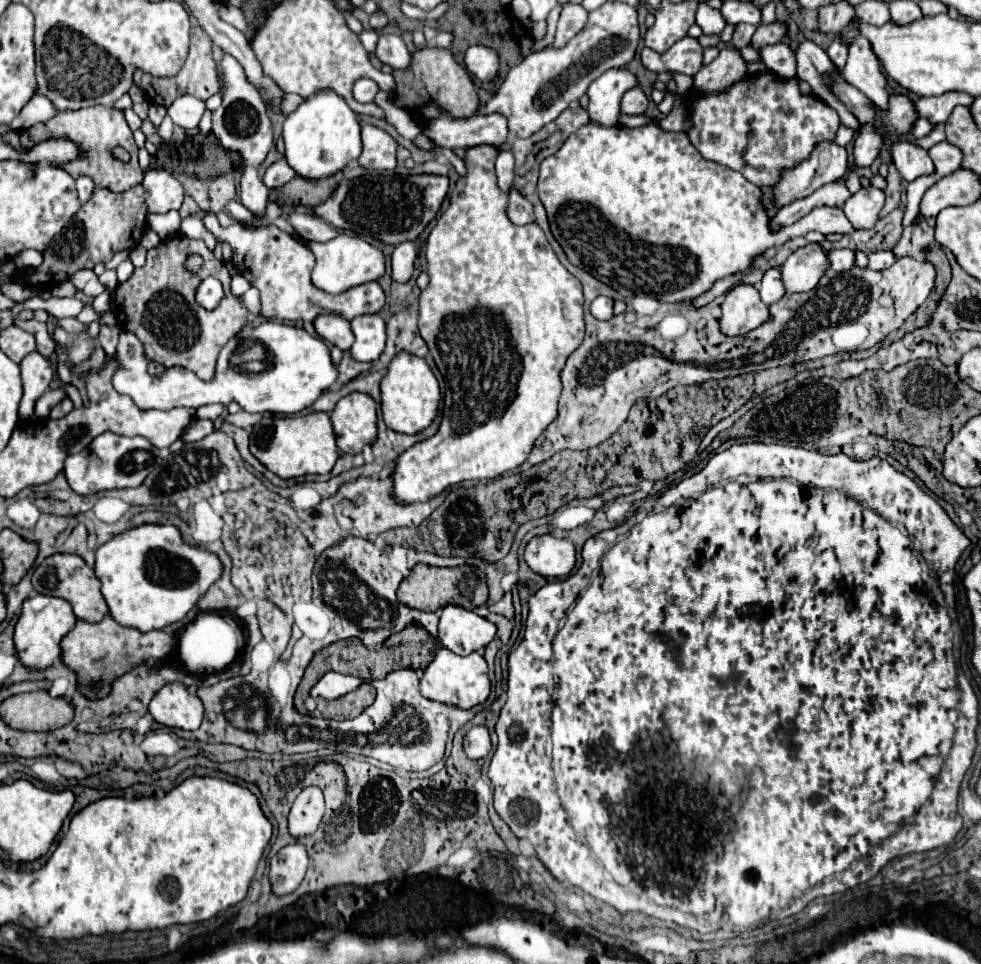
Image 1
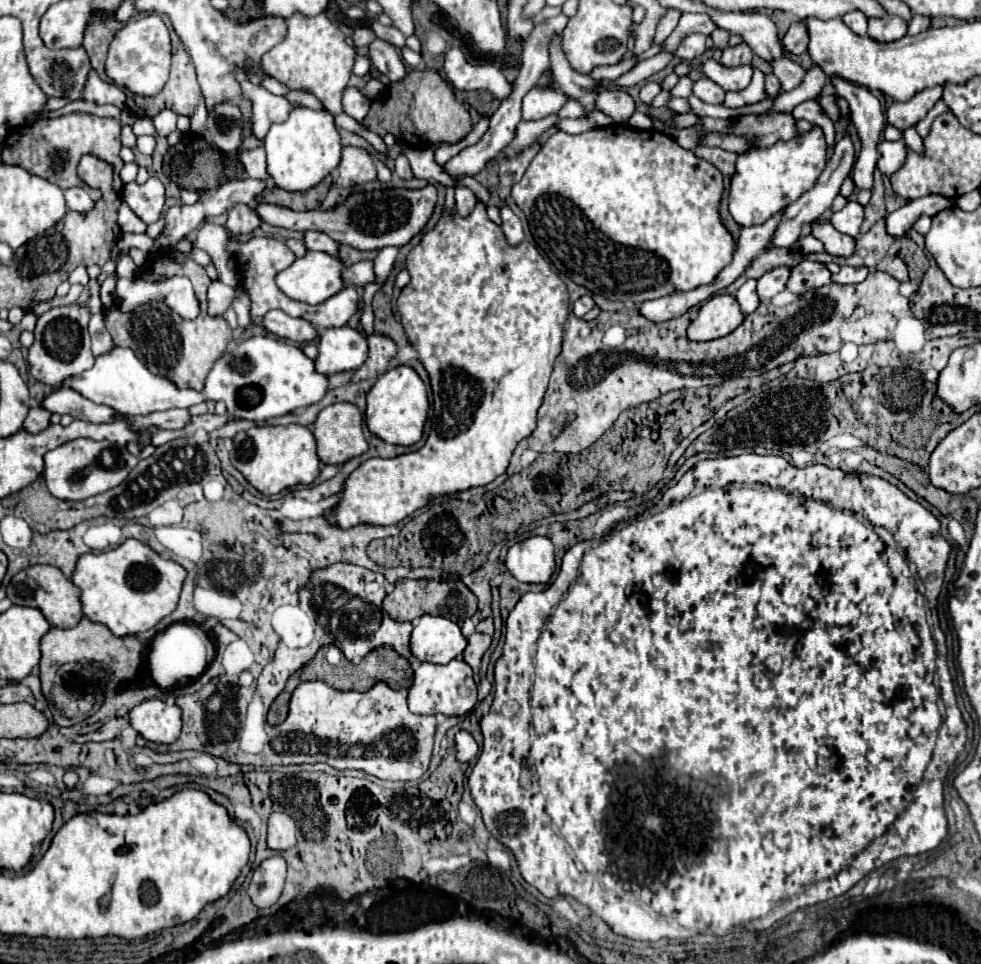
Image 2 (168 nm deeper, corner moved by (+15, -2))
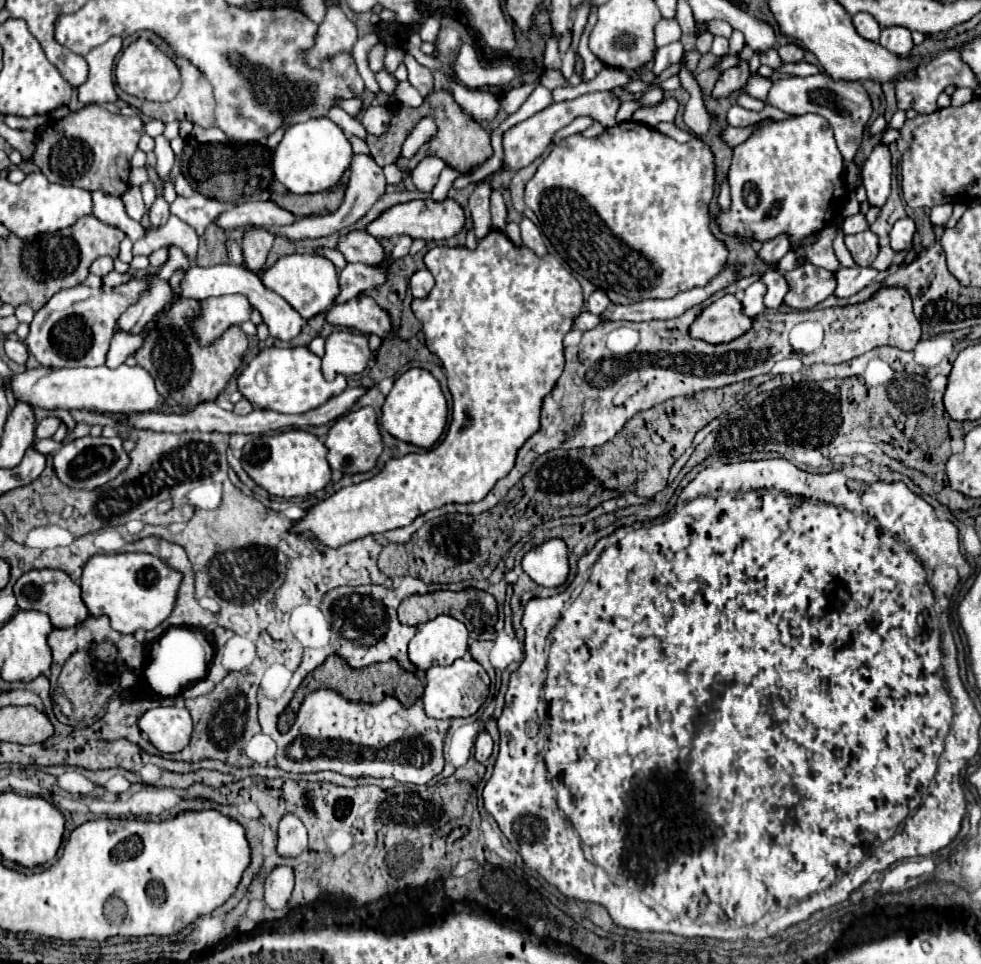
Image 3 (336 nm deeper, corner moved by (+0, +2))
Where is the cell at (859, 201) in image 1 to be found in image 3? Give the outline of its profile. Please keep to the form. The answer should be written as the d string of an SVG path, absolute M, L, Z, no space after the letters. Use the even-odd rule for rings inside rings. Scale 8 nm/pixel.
M856 213L856 215L844 219L842 229L844 229L846 235L850 235L850 233L860 233L860 231L866 231L866 229L868 229L868 221L866 221L866 217L864 217L862 213Z

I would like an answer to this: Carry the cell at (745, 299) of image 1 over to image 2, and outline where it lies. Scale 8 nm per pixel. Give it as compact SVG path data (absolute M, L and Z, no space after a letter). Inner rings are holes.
M715 295L705 301L697 317L687 327L689 341L711 341L729 335L743 323L743 313L739 303L731 295Z

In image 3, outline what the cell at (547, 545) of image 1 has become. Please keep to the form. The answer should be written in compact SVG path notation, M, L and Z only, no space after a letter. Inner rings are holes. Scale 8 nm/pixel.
M548 539L532 547L524 559L522 569L542 587L560 587L568 577L568 549L562 539Z

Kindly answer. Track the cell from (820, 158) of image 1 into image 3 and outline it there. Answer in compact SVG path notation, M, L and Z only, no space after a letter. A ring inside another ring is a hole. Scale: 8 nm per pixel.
M808 113L788 121L774 121L772 125L760 125L746 143L734 149L730 165L730 193L732 193L730 211L720 211L718 215L718 223L724 233L736 233L744 241L750 239L766 241L780 233L788 233L792 235L792 247L796 247L800 239L804 239L806 235L822 231L836 213L836 201L840 211L840 203L844 199L840 197L840 193L844 193L842 155L836 147L830 123L820 115Z

